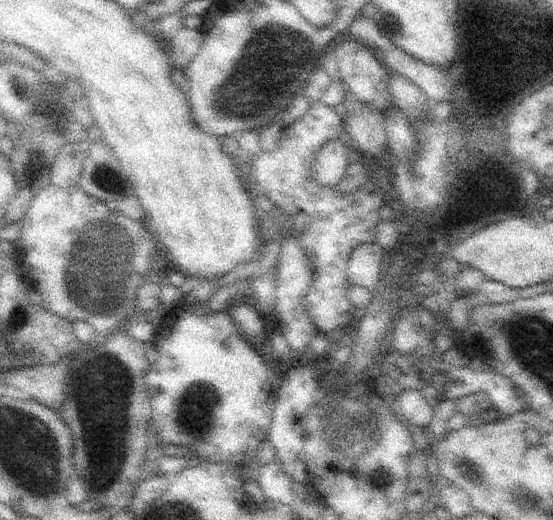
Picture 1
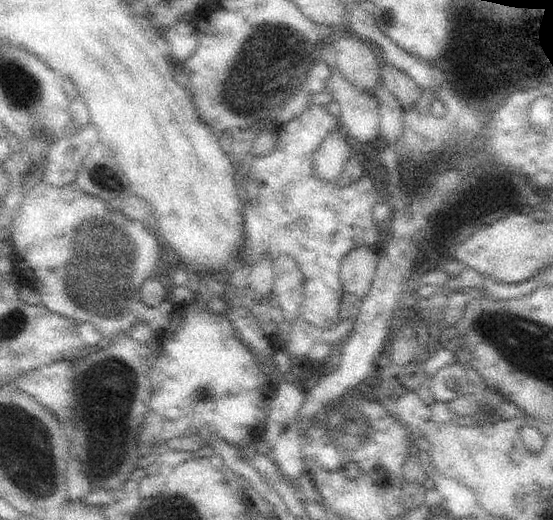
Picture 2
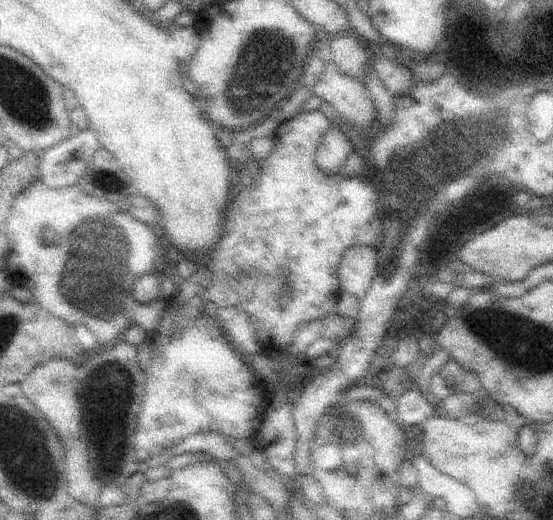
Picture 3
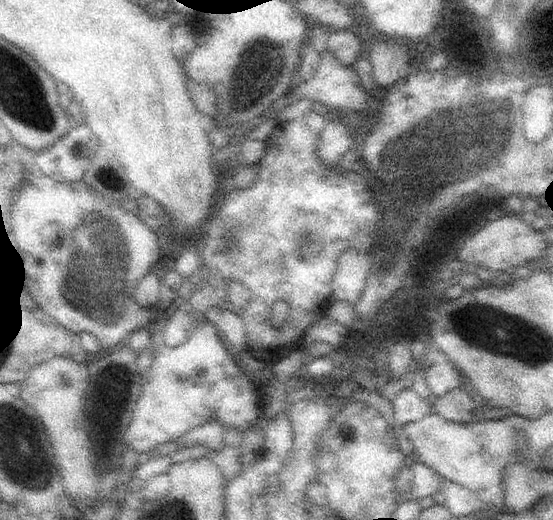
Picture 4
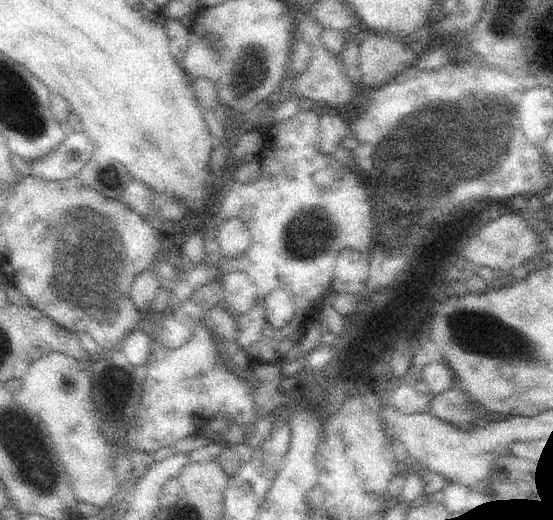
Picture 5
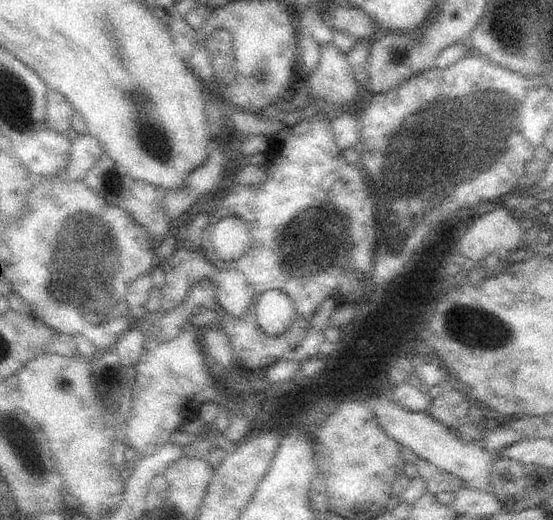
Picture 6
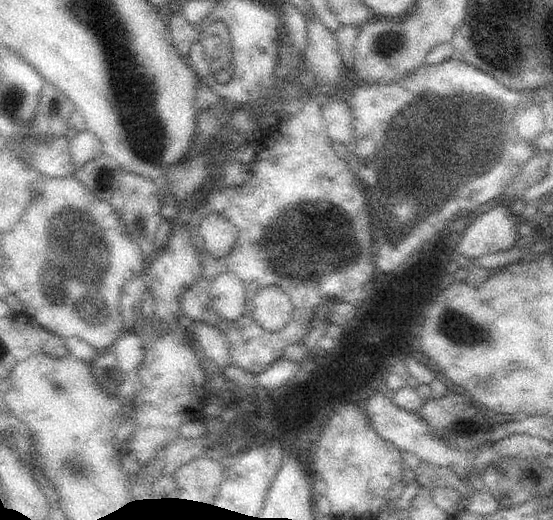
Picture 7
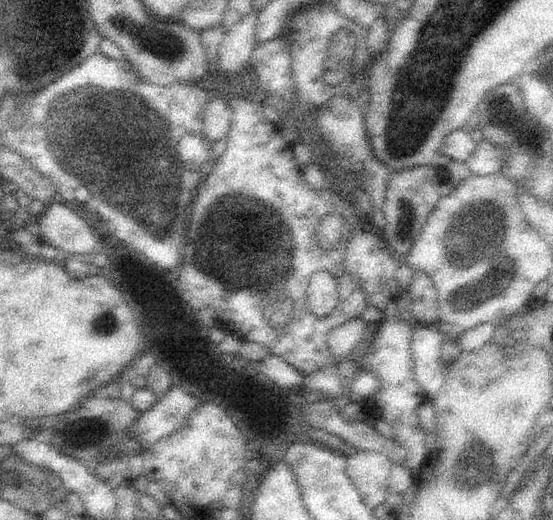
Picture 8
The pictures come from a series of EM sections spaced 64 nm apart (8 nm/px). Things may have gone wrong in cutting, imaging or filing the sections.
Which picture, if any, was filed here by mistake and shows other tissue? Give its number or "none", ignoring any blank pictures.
none

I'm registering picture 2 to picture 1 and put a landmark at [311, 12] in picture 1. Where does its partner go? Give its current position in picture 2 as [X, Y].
[313, 9]

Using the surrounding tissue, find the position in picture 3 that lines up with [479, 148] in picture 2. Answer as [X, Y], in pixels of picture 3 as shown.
[481, 150]

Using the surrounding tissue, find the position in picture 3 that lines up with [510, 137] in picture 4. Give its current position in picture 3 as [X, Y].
[512, 137]

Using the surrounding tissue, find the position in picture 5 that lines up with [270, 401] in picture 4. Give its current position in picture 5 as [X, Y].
[273, 401]

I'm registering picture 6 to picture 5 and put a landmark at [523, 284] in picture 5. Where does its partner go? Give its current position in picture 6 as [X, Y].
[520, 276]

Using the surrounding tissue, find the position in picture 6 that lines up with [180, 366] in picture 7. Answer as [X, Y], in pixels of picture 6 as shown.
[177, 362]

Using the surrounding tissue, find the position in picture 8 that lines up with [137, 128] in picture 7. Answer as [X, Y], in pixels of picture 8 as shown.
[411, 128]

